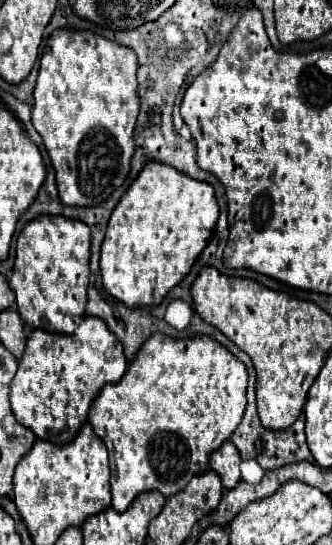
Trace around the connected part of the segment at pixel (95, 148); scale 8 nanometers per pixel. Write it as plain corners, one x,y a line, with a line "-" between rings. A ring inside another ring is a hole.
56,29
46,41
34,89
32,125
52,159
64,205
96,207
126,181
140,111
136,69
132,49
92,31

